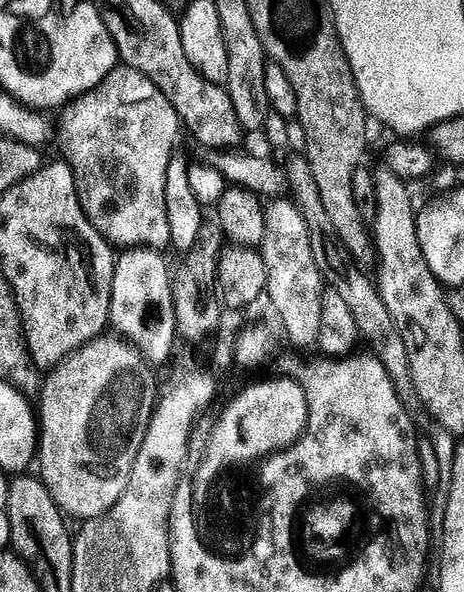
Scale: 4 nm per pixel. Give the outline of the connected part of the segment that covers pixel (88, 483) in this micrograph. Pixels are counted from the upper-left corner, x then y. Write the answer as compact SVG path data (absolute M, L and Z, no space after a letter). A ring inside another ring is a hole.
M88 342L83 349L65 359L60 366L50 373L50 378L44 379L40 387L41 406L39 402L39 466L41 471L39 477L45 484L47 492L53 498L58 509L65 506L62 515L66 510L73 510L74 514L96 514L105 506L105 498L113 498L121 486L128 488L129 477L115 476L115 470L109 464L109 456L101 458L95 450L91 452L87 444L87 424L93 410L93 404L105 384L111 380L111 368L115 366L115 360L105 360L105 352L101 352L101 344Z

